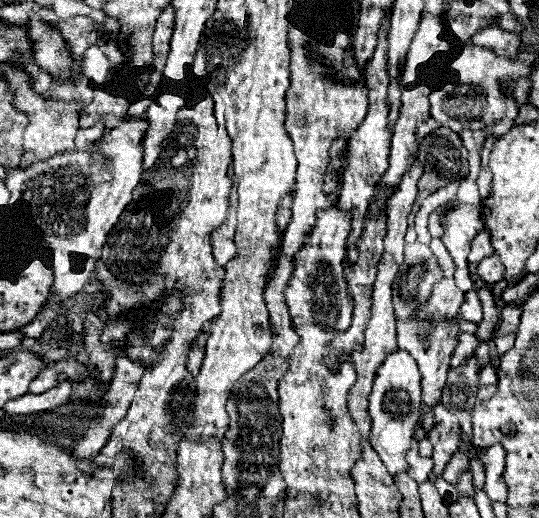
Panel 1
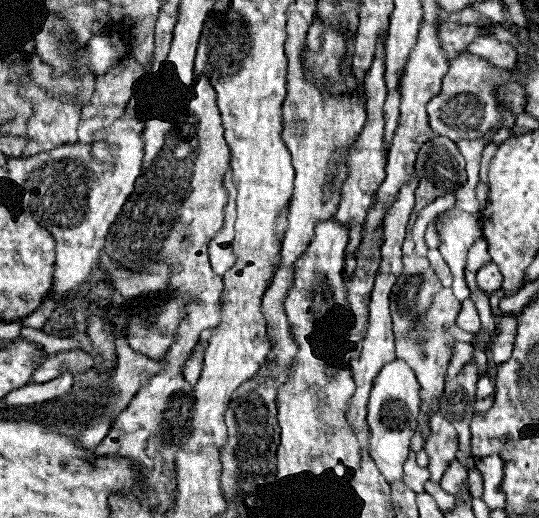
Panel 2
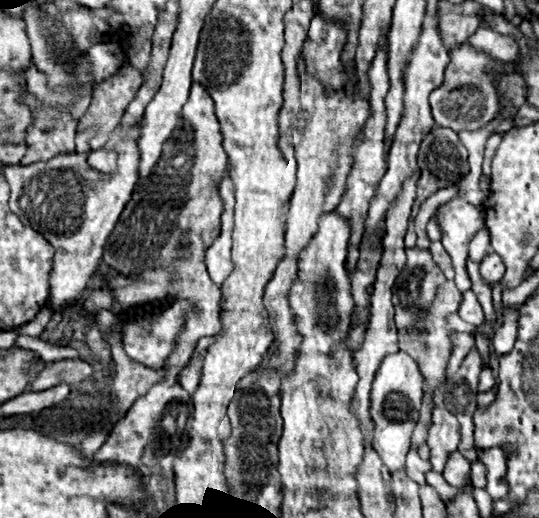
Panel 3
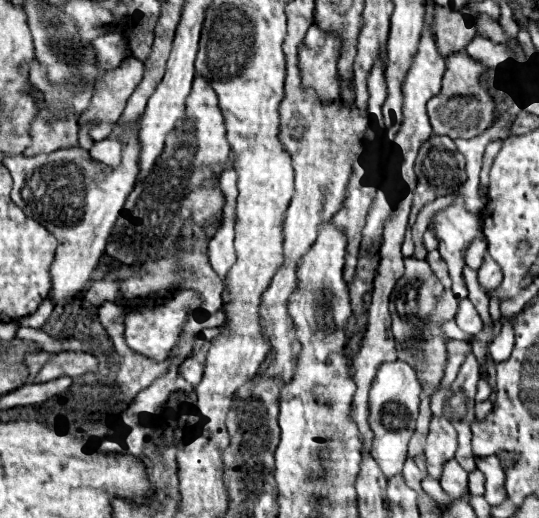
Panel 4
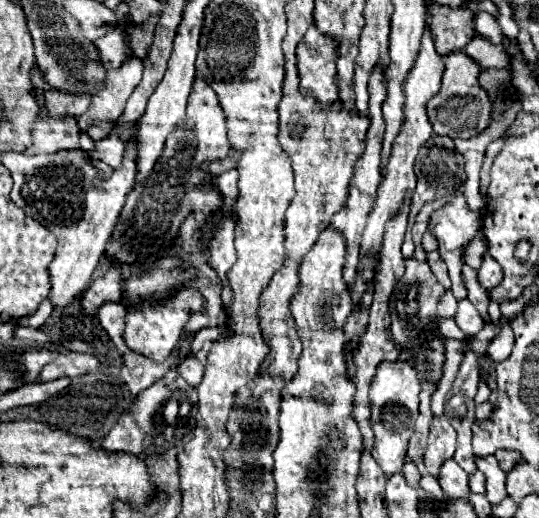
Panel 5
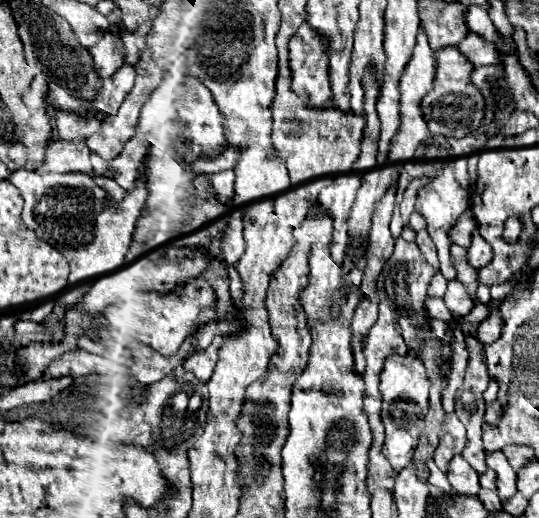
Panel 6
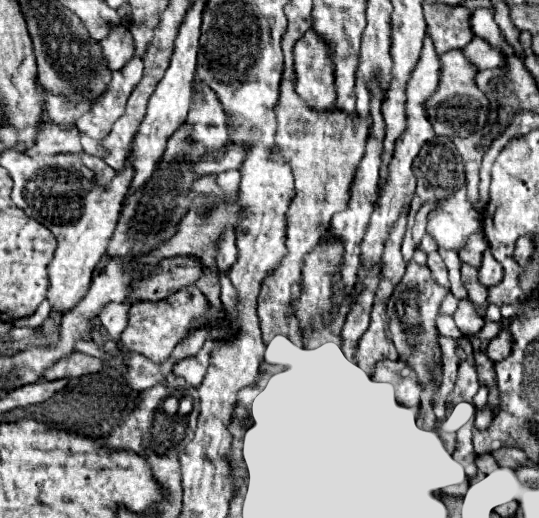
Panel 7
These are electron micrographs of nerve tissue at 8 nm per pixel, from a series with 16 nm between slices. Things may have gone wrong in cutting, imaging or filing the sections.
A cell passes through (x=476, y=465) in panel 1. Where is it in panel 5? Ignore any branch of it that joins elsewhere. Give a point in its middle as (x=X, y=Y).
(x=477, y=482)

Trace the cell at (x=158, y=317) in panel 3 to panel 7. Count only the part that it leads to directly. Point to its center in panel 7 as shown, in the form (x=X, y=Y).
(x=155, y=328)

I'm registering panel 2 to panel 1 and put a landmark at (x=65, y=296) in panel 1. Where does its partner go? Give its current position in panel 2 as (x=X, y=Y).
(x=67, y=286)

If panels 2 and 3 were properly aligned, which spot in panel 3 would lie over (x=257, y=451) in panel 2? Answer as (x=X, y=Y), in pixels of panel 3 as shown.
(x=259, y=443)

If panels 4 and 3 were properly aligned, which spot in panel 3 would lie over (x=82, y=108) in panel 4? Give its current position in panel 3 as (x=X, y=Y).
(x=80, y=116)

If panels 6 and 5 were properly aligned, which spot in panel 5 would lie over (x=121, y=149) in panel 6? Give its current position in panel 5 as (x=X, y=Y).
(x=110, y=129)

